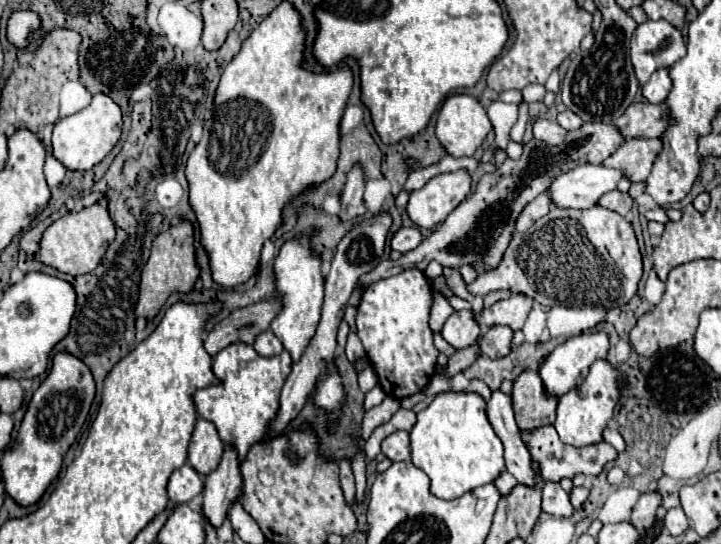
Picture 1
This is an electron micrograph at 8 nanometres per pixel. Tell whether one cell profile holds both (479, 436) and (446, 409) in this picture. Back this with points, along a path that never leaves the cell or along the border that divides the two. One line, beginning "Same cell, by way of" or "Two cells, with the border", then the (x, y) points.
Same cell, by way of (448, 428)

